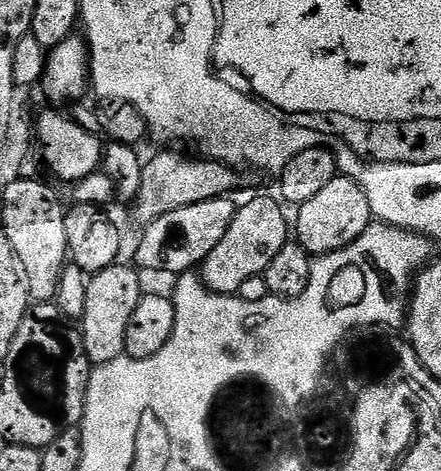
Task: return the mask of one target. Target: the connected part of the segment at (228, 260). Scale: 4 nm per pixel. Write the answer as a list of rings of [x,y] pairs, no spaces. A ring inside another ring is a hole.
[[[261,195],[250,203],[241,203],[227,229],[226,236],[199,267],[199,274],[205,286],[214,295],[237,295],[251,277],[264,275],[267,265],[279,254],[279,249],[290,242],[291,223],[285,220],[286,208],[276,198]]]

